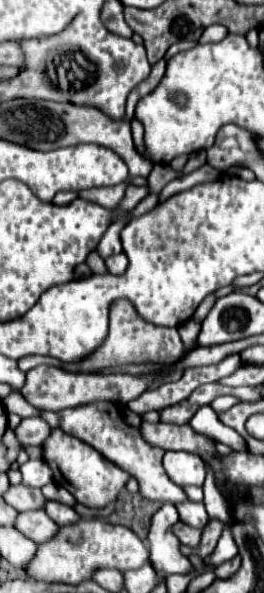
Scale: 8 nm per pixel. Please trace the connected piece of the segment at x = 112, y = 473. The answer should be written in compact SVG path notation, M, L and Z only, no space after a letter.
M52 431L48 441L44 441L42 445L42 451L44 451L44 461L54 471L56 485L68 489L74 495L74 499L86 507L106 507L114 503L130 477L126 471L104 459L96 449L92 449L90 445L78 441L68 433Z

